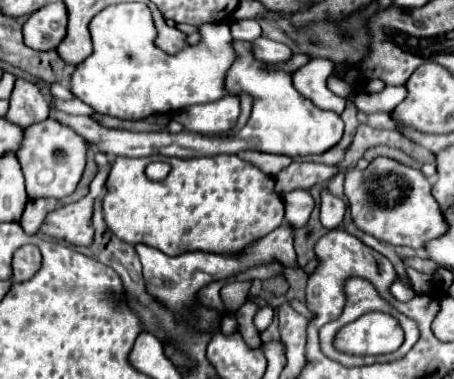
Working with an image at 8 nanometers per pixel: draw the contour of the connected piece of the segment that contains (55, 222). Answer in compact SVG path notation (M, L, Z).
M109 165L101 169L89 186L89 195L77 203L57 207L49 213L41 225L41 233L47 233L53 239L63 239L73 245L89 247L93 243L93 225L91 225L91 207L97 197L103 197L103 187L107 180Z

